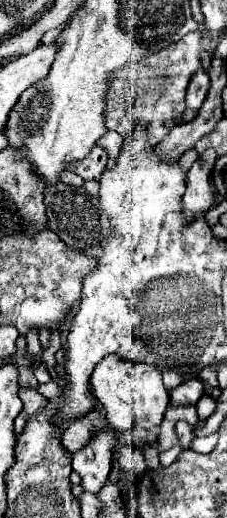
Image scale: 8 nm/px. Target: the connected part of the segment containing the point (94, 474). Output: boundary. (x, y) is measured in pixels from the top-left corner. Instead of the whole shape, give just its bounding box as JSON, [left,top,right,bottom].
[73,431,133,493]

